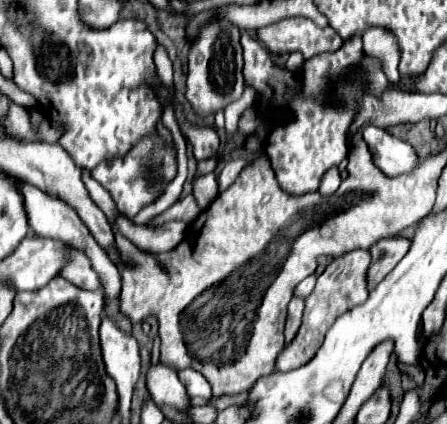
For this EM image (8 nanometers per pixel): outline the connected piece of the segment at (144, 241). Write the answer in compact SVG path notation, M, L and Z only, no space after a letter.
M123 213L117 215L117 229L121 235L125 235L129 241L133 241L139 249L143 251L153 251L153 253L163 253L175 249L183 237L187 225L183 221L169 221L163 223L161 227L151 227L151 225L135 225L129 217Z

